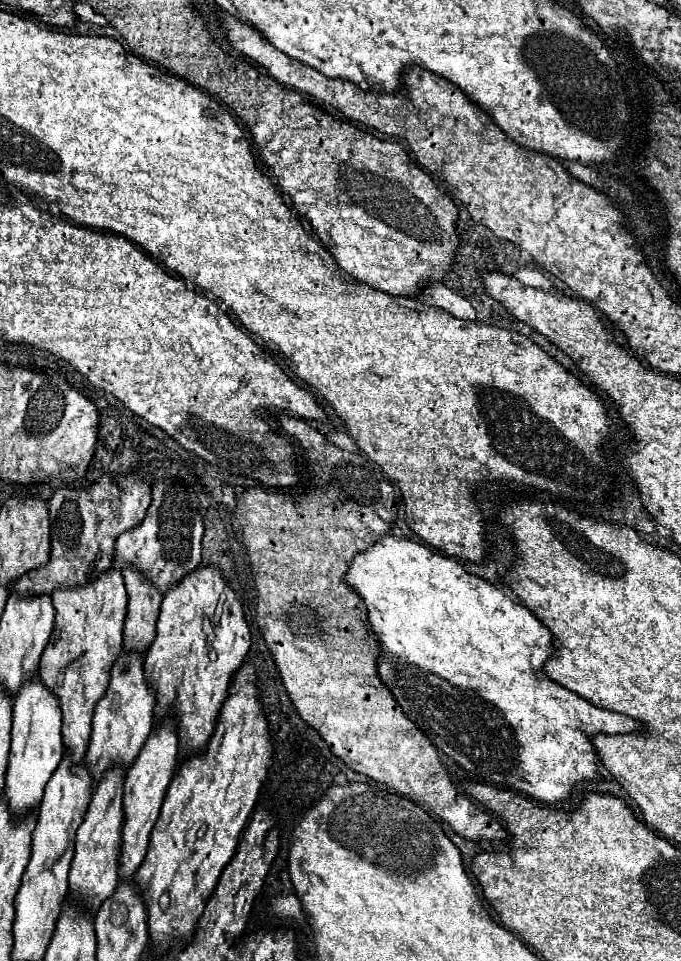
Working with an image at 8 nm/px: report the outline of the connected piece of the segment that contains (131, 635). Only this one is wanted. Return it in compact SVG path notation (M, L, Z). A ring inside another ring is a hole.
M125 568L123 578L129 596L123 628L123 648L143 656L155 640L155 624L163 598L159 590L149 580L145 580L145 576L141 576L141 572Z

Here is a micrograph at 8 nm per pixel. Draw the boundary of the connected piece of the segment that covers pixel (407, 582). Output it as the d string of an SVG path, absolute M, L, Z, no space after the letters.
M383 534L371 548L367 548L365 552L359 552L353 558L353 562L349 564L349 570L347 570L347 584L351 584L351 590L355 594L359 594L359 598L365 602L367 620L369 620L375 636L377 636L377 642L379 642L377 674L379 674L381 682L393 694L393 698L397 700L397 704L401 706L405 716L435 744L435 748L441 750L451 760L455 760L469 774L469 778L475 782L495 784L501 788L509 786L507 790L519 790L519 792L523 792L523 794L527 794L539 802L547 802L547 804L565 800L565 798L569 798L571 790L575 786L579 786L577 784L579 780L599 778L599 772L597 772L599 758L595 754L593 744L589 744L593 734L597 734L597 732L621 734L621 732L637 730L641 726L641 722L635 722L629 716L595 708L583 696L579 696L579 694L555 684L553 680L549 680L543 672L543 664L545 664L547 656L553 654L551 632L547 632L547 628L543 628L541 622L525 606L513 604L513 600L503 590L499 590L497 586L493 586L491 582L487 582L483 578L477 578L477 576L465 572L465 568L461 568L461 564L457 564L453 558L431 552L427 546L421 546L421 544L409 539Z

